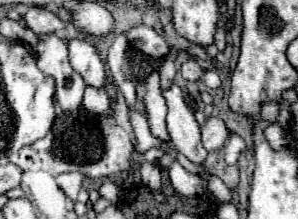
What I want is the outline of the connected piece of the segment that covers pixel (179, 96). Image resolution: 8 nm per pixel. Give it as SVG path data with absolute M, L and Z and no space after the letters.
M172 85L168 91L162 91L168 103L168 133L172 137L174 147L182 153L188 161L202 165L208 151L202 147L200 141L200 127L194 119L192 109L184 103L184 93L178 85Z

